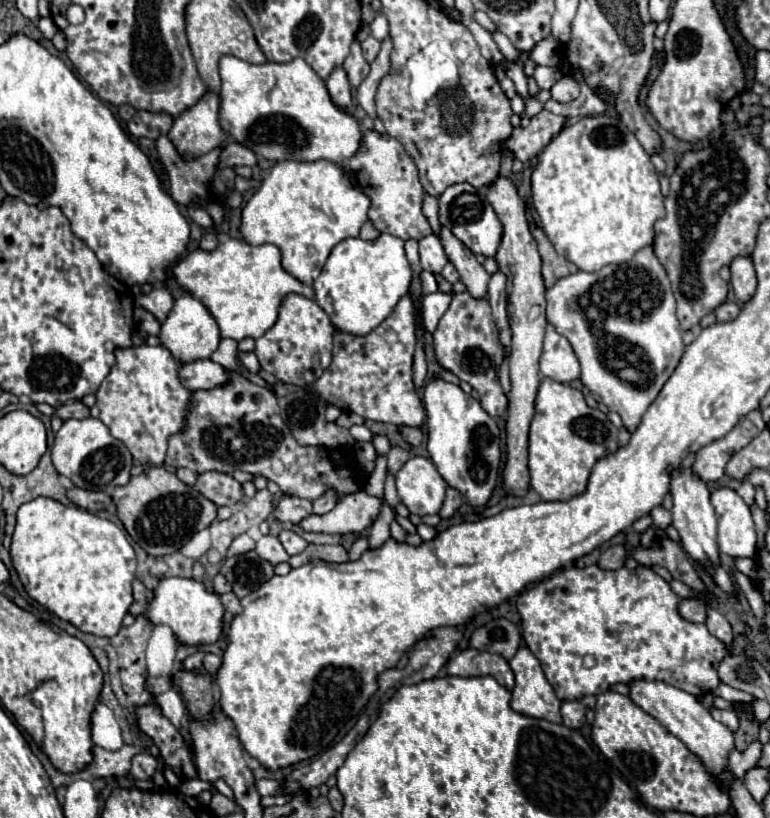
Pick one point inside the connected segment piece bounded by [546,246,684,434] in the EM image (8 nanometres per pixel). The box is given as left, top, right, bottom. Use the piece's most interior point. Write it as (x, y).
(615, 320)

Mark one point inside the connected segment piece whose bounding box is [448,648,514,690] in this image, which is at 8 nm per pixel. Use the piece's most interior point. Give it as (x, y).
(470, 662)

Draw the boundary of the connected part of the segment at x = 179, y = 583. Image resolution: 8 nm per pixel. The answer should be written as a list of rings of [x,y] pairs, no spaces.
[[[162,578],[146,616],[154,624],[168,624],[186,646],[214,644],[224,630],[224,604],[220,596],[208,592],[202,582],[192,578]]]

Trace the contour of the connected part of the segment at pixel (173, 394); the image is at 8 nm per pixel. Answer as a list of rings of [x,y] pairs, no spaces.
[[[140,344],[138,348],[118,350],[116,366],[96,392],[96,404],[90,414],[102,420],[114,438],[118,438],[142,466],[162,466],[168,438],[186,430],[194,390],[178,380],[180,362],[164,346]]]

